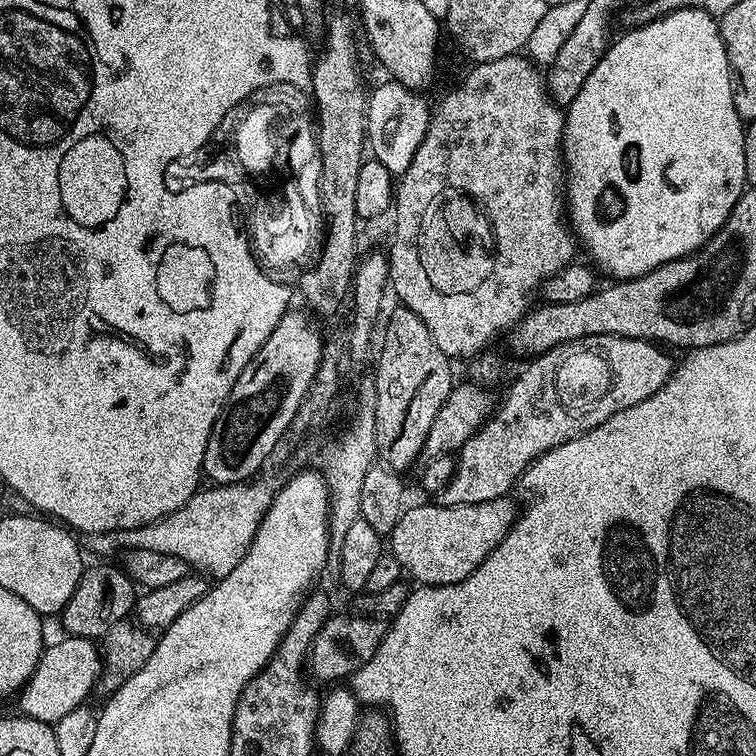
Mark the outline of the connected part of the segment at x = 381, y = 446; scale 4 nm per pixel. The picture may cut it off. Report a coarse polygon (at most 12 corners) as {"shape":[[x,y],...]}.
{"shape":[[403,306],[376,364],[376,451],[404,474],[454,387]]}

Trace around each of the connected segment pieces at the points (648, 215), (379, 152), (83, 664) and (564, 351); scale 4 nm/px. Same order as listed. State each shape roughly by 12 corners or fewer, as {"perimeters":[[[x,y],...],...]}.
{"perimeters":[[[717,17],[625,31],[566,106],[566,216],[633,280],[746,190]],[[387,82],[371,89],[366,144],[393,178],[426,134],[430,104]],[[96,640],[49,643],[19,711],[55,726],[100,683]],[[659,343],[529,359],[463,444],[446,506],[507,497],[542,454],[662,390]]]}

